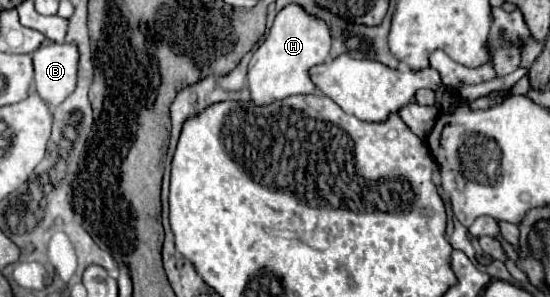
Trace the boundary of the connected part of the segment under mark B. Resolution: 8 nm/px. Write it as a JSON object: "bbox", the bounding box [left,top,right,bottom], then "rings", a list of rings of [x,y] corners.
{"bbox":[33,41,79,105],"rings":[[[45,41],[33,53],[35,91],[49,103],[59,105],[77,87],[79,49],[75,43]]]}

